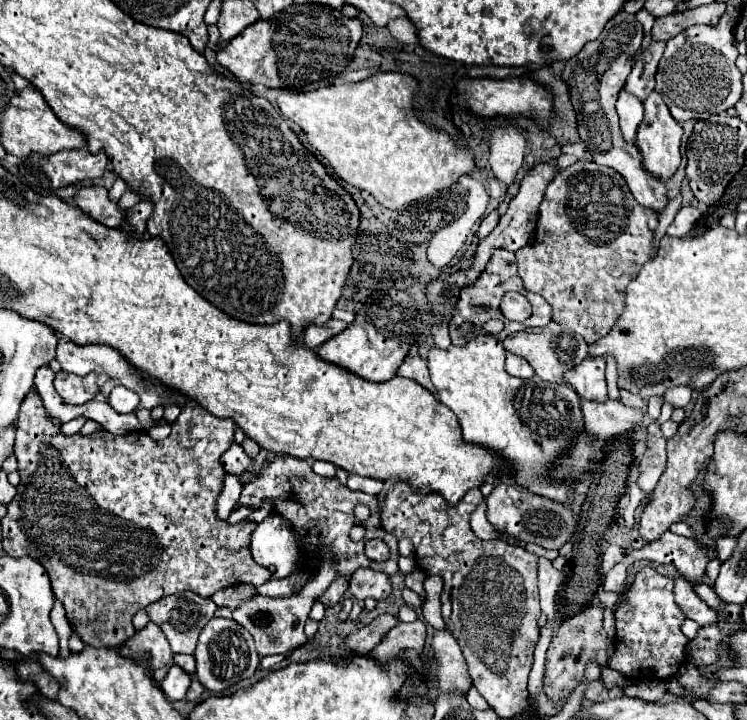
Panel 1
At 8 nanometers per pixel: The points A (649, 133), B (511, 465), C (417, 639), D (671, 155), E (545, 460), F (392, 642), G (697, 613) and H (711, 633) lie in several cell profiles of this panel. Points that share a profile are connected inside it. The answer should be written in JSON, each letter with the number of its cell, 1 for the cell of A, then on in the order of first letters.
{"A":1,"B":2,"C":3,"D":1,"E":2,"F":3,"G":4,"H":5}

